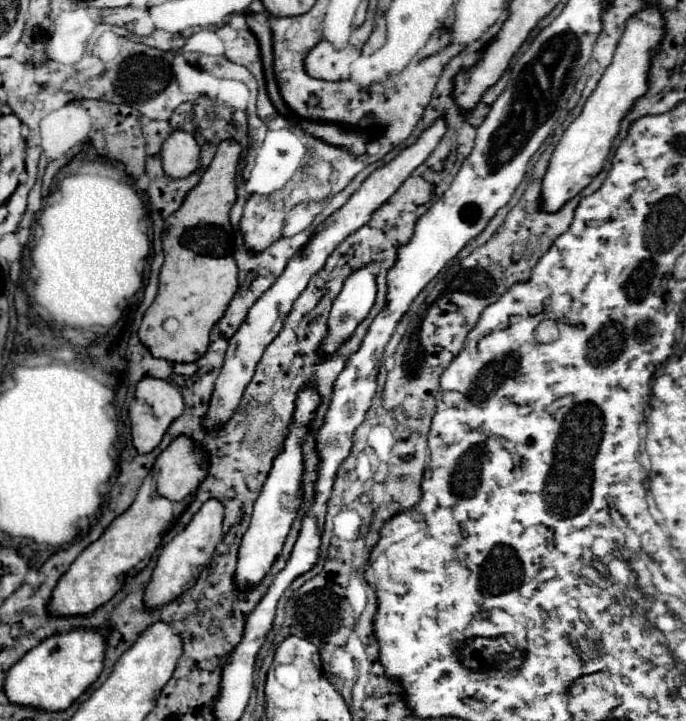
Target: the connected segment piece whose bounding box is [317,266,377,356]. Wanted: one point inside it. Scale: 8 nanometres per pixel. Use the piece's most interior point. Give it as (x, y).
(350, 308)

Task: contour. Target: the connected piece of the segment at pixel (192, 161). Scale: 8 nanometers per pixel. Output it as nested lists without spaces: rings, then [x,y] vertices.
[[[175,130],[163,144],[163,170],[171,178],[187,178],[199,168],[199,144],[189,132]]]

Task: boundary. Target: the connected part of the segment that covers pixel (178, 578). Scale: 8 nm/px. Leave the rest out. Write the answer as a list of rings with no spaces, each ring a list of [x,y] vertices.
[[[215,498],[207,500],[201,506],[201,510],[193,516],[193,520],[185,526],[185,530],[181,530],[163,548],[163,552],[159,554],[157,566],[153,570],[151,584],[145,590],[145,600],[147,600],[149,608],[161,608],[163,604],[171,602],[173,598],[177,598],[179,594],[183,594],[185,590],[189,590],[195,584],[199,572],[207,566],[207,562],[211,560],[211,556],[215,552],[215,546],[223,538],[223,530],[221,530],[223,514],[225,514],[225,510],[223,510],[223,504],[219,500],[215,500]]]

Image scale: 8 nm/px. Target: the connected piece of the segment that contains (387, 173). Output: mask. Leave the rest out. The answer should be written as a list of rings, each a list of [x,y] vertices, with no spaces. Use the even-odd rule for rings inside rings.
[[[437,118],[427,130],[421,132],[421,136],[417,138],[415,144],[407,146],[405,150],[401,150],[391,162],[387,162],[385,166],[377,168],[375,172],[369,174],[369,178],[361,184],[361,188],[347,200],[347,204],[343,208],[339,208],[337,212],[333,212],[325,224],[319,224],[317,232],[313,234],[313,238],[301,248],[301,252],[289,260],[289,264],[285,266],[283,274],[277,278],[277,282],[249,308],[247,318],[243,320],[243,324],[239,326],[239,330],[235,332],[235,336],[229,340],[229,352],[225,354],[225,364],[221,368],[221,374],[215,382],[215,392],[209,404],[209,414],[205,418],[205,426],[213,428],[219,426],[223,422],[227,422],[233,414],[233,410],[239,406],[241,396],[245,386],[251,382],[253,372],[257,362],[263,356],[263,350],[267,348],[267,344],[271,344],[275,340],[275,336],[281,332],[283,322],[287,318],[287,314],[291,312],[293,302],[299,298],[299,294],[305,290],[309,278],[313,274],[317,274],[325,260],[331,256],[331,252],[355,230],[359,230],[363,224],[367,224],[367,220],[371,218],[371,214],[375,212],[375,208],[379,208],[379,204],[385,204],[393,192],[409,178],[409,174],[427,160],[427,156],[433,152],[433,148],[439,144],[439,140],[443,138],[443,134],[447,132],[447,122],[445,118]]]

